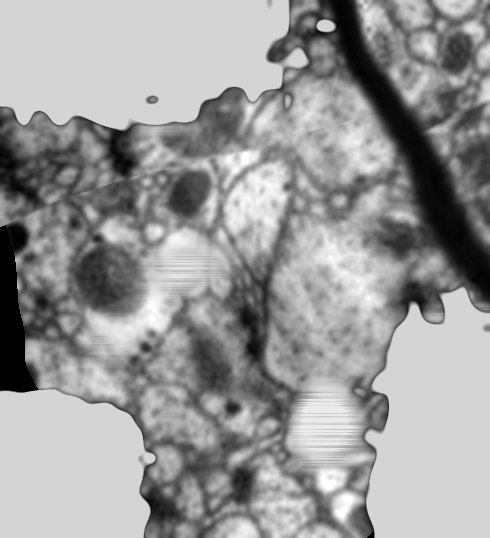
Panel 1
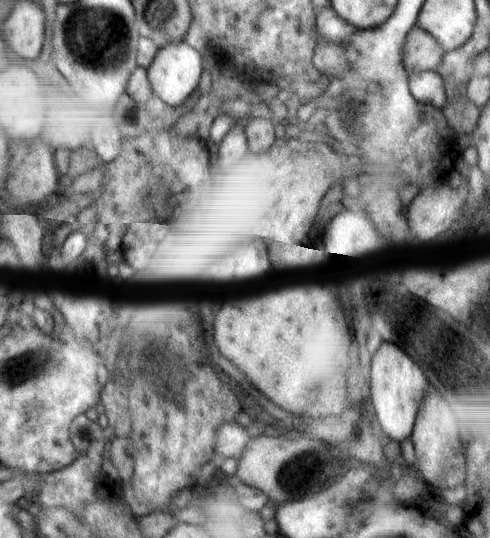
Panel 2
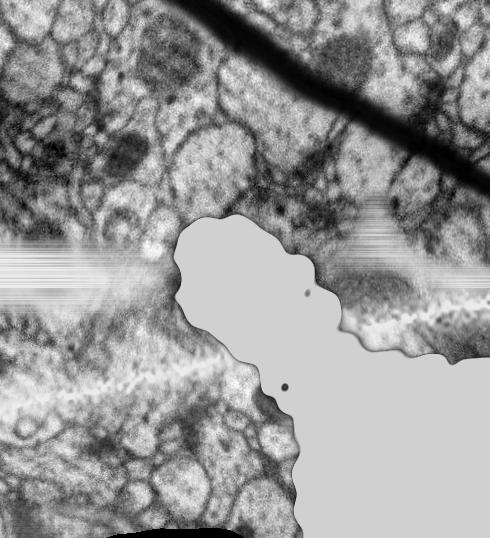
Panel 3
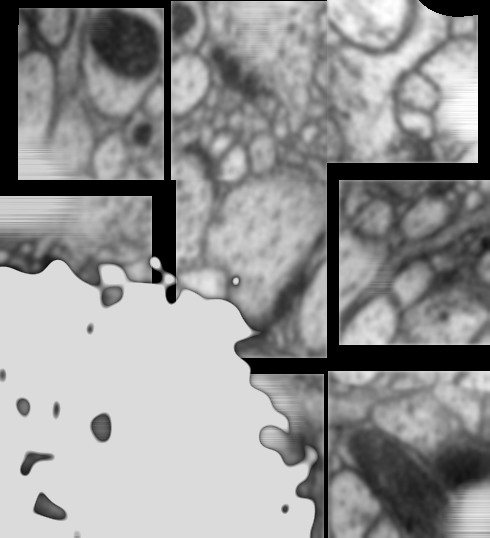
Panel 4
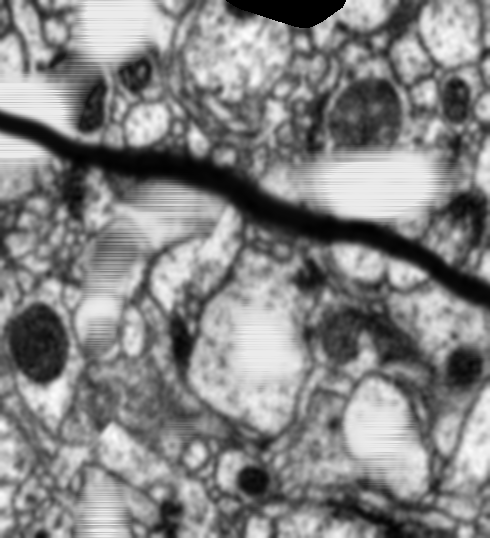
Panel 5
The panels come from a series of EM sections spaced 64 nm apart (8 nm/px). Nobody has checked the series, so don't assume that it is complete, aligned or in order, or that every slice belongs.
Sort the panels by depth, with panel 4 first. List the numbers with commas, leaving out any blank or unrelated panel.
4, 2, 3, 1, 5

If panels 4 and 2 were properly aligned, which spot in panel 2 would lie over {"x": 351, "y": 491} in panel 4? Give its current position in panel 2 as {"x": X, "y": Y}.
{"x": 392, "y": 368}

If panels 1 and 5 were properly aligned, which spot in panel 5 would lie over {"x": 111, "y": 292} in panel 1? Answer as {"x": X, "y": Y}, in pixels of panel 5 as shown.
{"x": 36, "y": 354}

